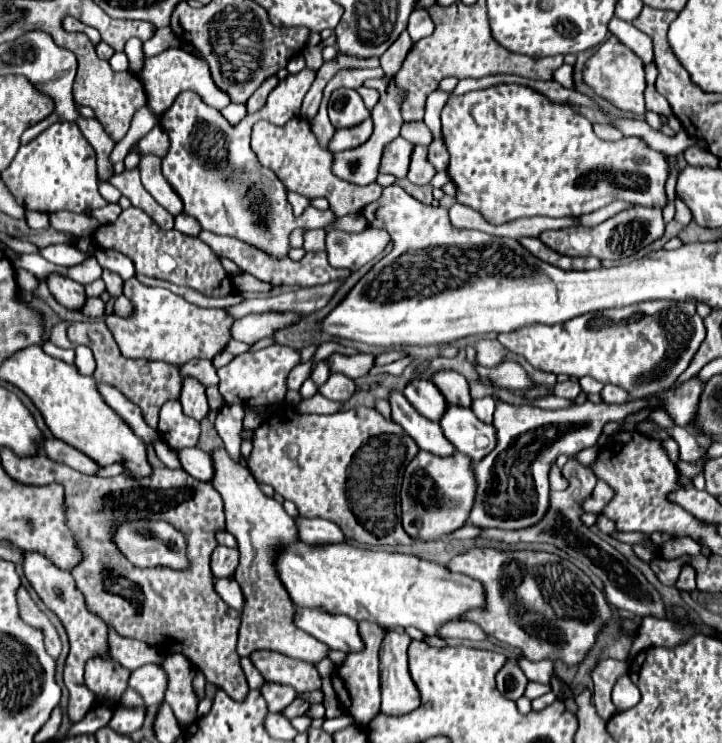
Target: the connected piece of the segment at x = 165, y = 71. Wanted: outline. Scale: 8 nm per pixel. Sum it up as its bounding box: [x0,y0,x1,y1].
[139,48,231,116]

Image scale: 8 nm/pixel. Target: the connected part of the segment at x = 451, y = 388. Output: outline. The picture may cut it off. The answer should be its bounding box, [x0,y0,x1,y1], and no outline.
[431,370,471,406]

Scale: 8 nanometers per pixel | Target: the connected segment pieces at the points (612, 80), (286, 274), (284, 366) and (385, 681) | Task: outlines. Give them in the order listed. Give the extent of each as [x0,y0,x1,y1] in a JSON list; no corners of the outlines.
[[583,36,645,116],[199,232,349,286],[217,344,301,406],[381,630,419,716]]

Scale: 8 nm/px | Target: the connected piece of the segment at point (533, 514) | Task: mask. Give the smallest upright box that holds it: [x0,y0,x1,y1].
[469,378,703,530]

